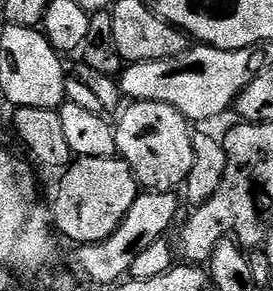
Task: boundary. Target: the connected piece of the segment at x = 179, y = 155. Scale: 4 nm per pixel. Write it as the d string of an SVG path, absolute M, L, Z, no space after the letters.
M138 100L123 109L120 125L115 125L116 151L119 159L130 166L141 189L150 192L171 192L179 189L194 166L193 129L190 121L166 102Z

